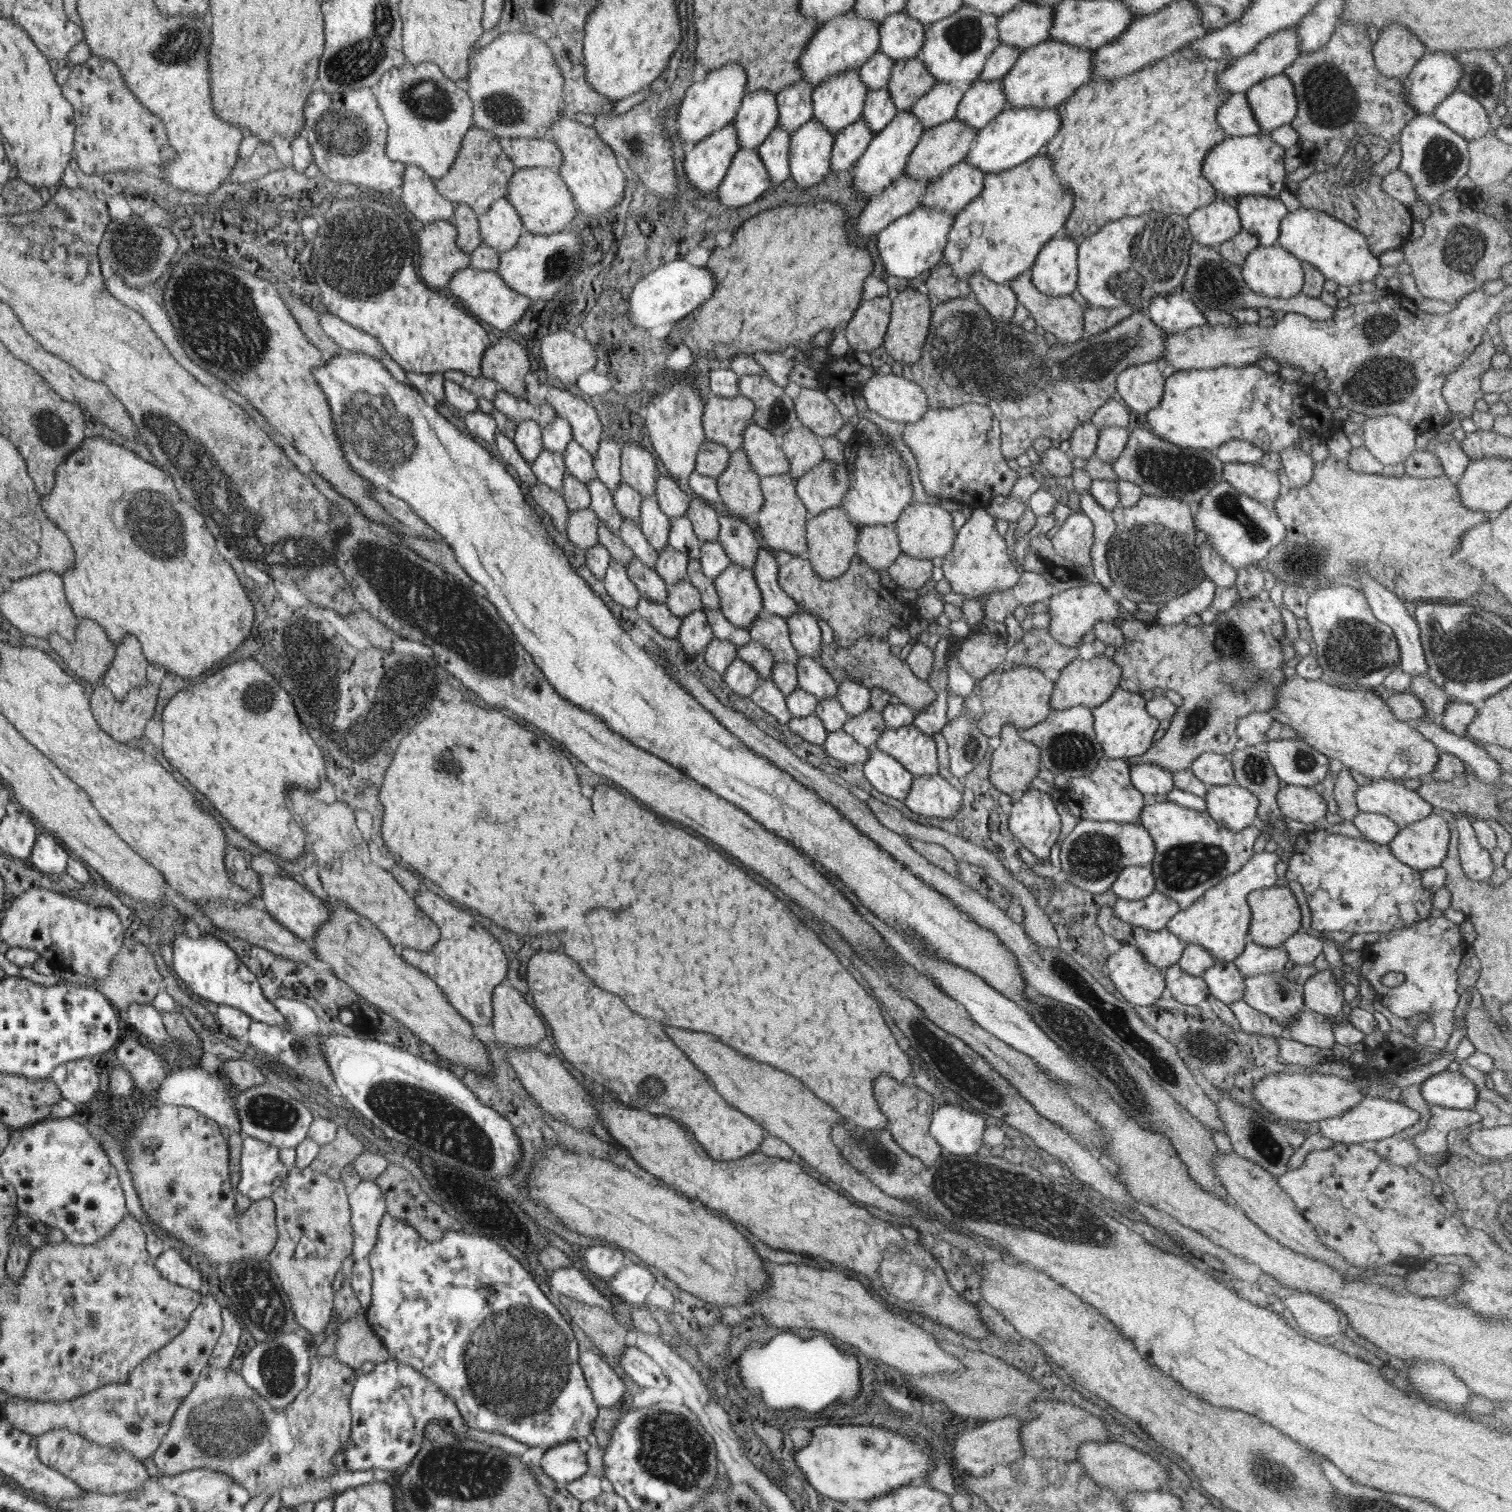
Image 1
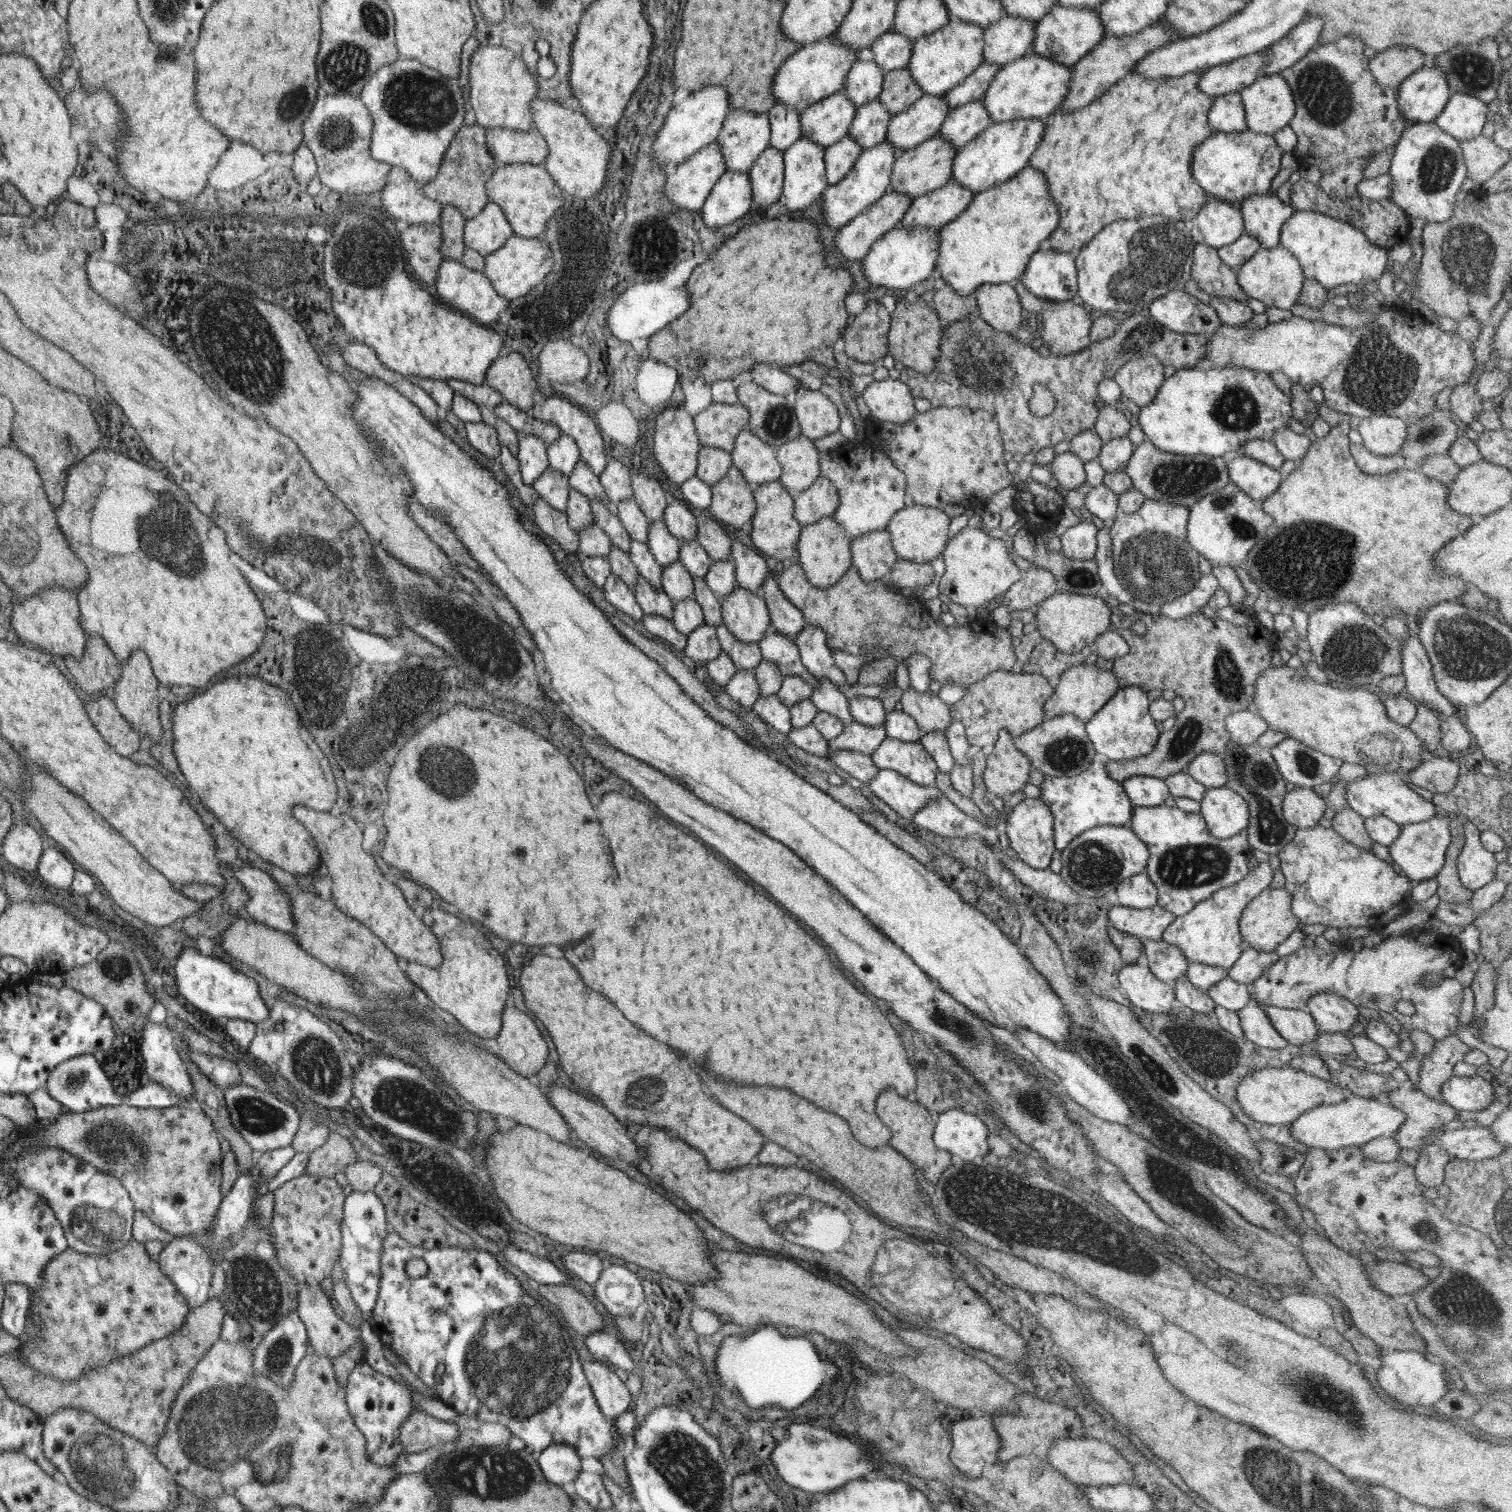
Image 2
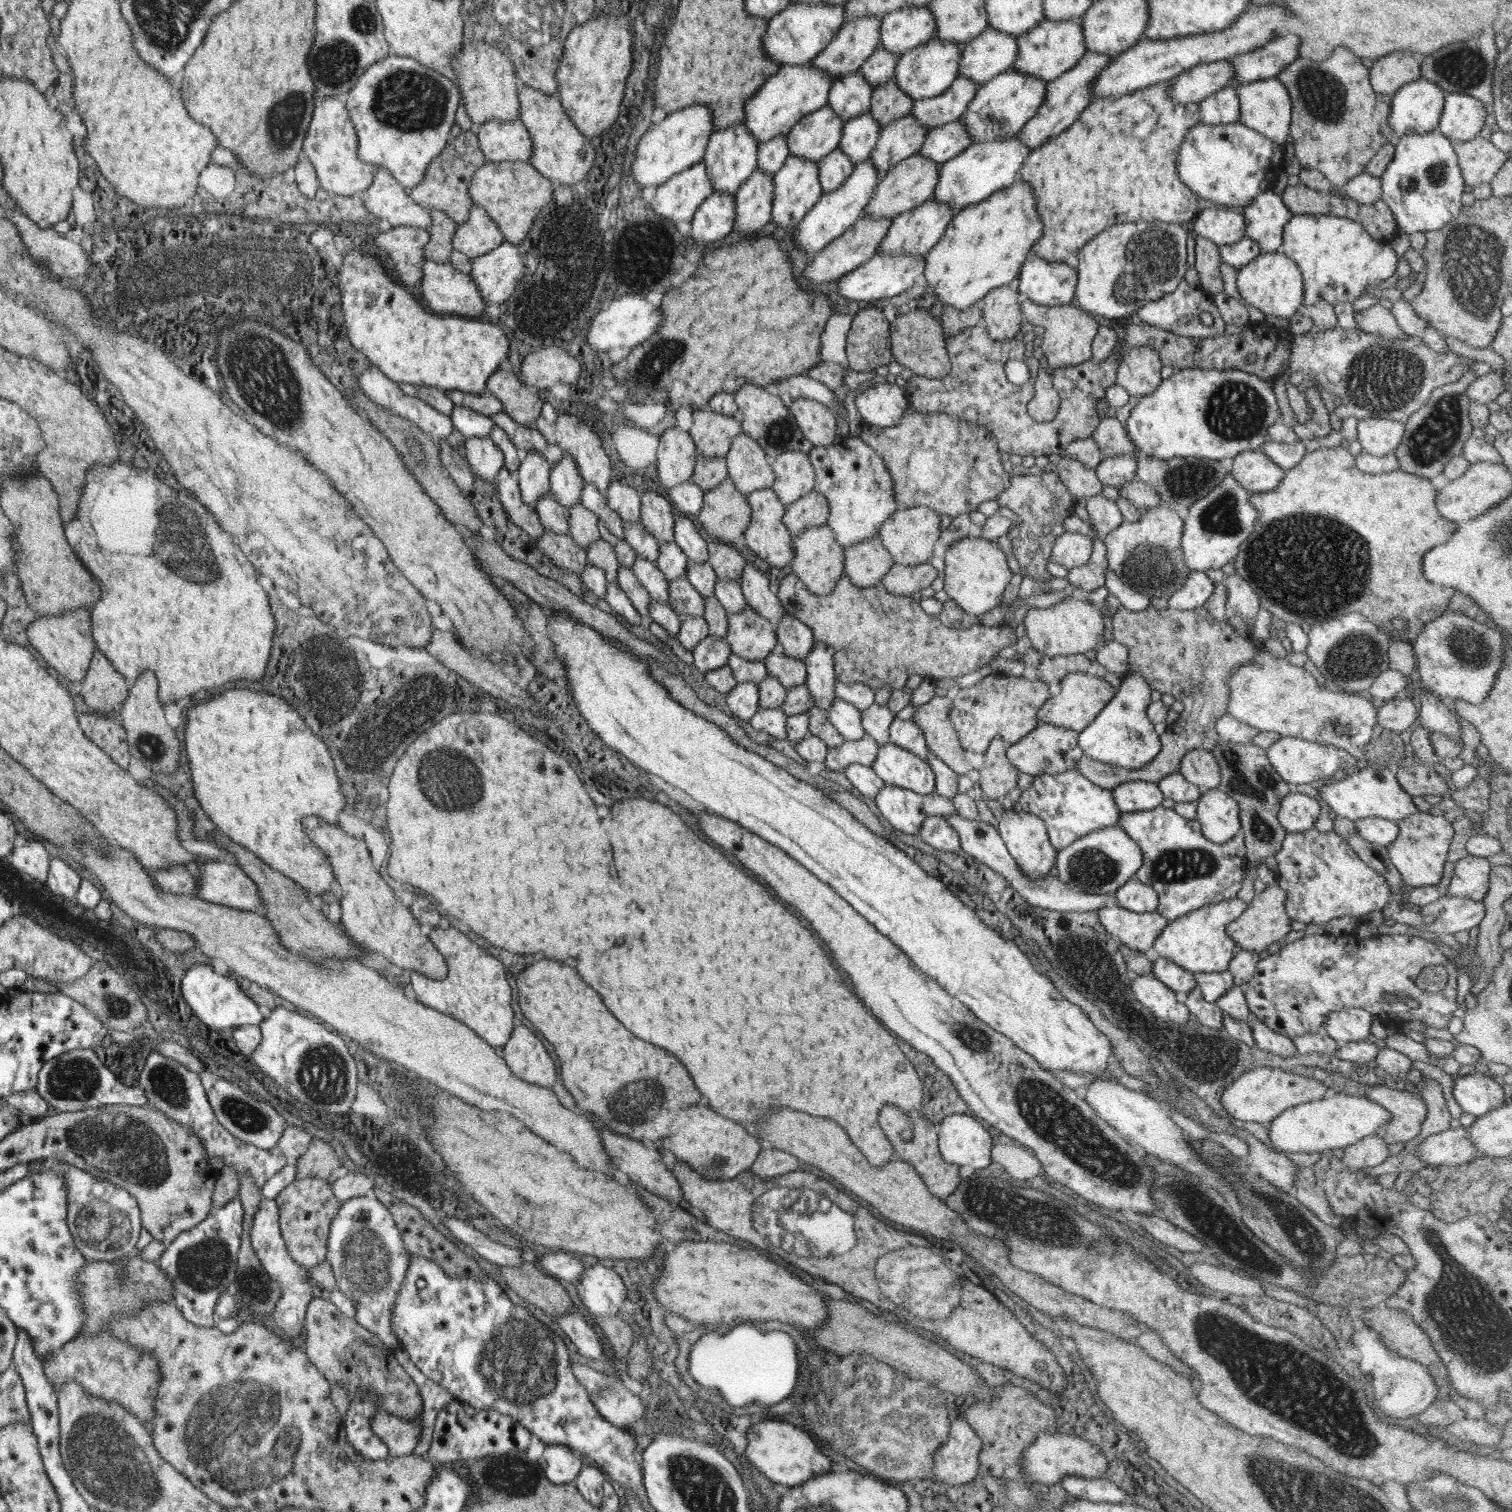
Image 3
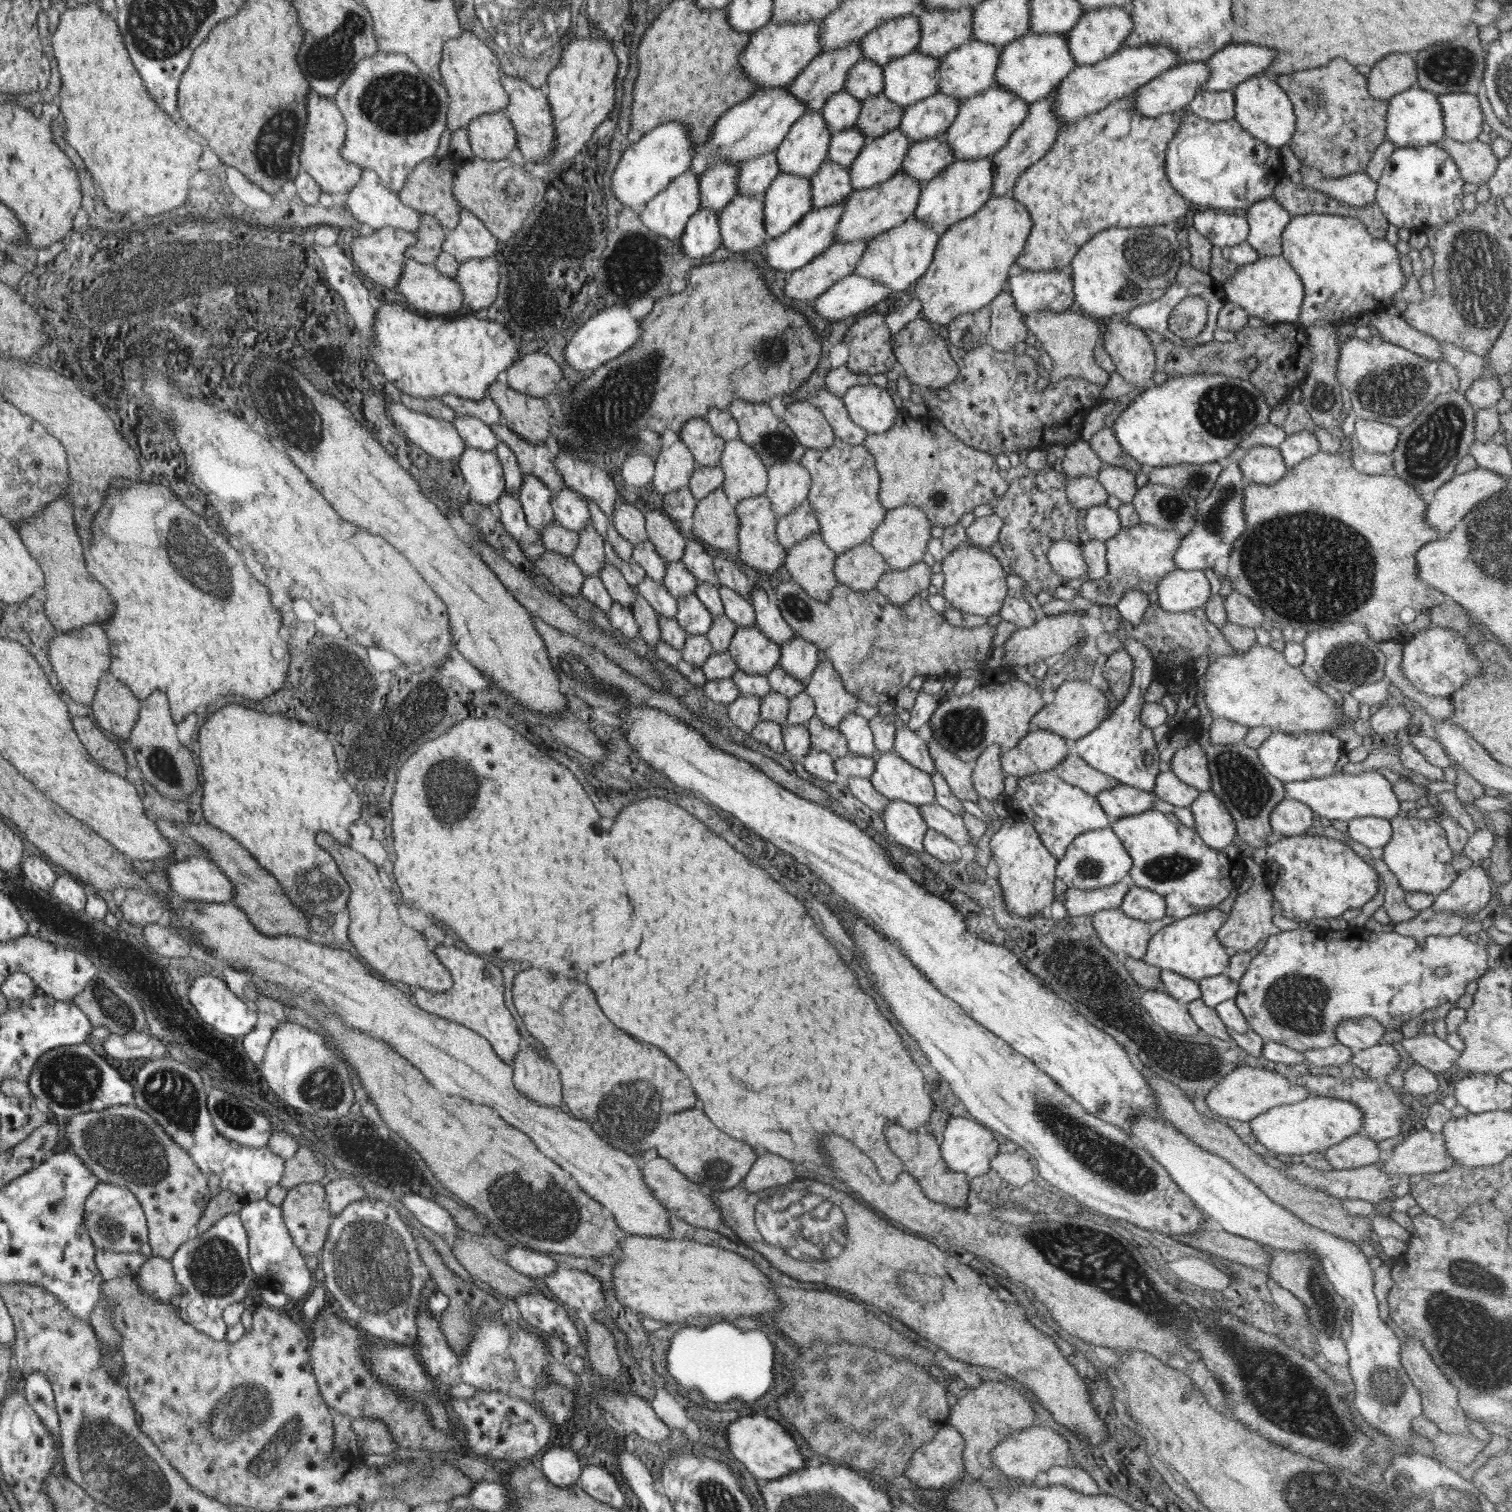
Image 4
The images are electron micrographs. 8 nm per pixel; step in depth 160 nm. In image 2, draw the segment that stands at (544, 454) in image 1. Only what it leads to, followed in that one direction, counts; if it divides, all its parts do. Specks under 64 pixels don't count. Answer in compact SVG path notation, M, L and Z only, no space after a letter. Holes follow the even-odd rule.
M548 466L531 485L550 506L565 512L570 492L569 478L565 474Z

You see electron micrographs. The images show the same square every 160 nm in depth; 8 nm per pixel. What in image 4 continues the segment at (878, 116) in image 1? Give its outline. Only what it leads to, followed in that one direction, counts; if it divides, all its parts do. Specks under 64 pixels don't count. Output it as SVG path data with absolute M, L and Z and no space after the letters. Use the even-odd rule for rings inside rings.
M856 127L837 132L831 137L828 159L848 169L860 154L868 138Z

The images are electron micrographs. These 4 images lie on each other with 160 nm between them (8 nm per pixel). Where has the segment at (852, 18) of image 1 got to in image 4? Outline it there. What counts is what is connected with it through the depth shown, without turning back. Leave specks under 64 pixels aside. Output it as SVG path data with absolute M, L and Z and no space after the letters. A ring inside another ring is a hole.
M788 86L759 90L753 93L747 101L734 105L716 122L709 139L696 146L697 153L688 171L692 171L700 178L711 168L711 162L716 158L740 166L741 162L749 161L752 157L775 151L794 123L806 113L807 106L802 101L792 98L787 88Z

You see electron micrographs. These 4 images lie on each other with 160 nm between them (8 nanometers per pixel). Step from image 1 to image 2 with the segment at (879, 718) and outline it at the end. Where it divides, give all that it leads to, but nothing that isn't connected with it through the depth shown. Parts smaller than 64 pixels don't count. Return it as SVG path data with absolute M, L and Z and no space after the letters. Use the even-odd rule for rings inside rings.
M854 721L848 724L837 738L828 741L829 758L833 758L833 752L836 749L850 749L871 756L886 736L887 730L885 729L885 725L873 727Z

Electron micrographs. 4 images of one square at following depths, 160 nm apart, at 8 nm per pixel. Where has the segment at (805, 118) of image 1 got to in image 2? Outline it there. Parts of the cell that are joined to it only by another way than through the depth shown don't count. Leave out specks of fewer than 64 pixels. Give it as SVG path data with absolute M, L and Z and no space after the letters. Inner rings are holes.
M776 103L768 112L770 122L770 146L784 152L800 138L800 114L784 103Z

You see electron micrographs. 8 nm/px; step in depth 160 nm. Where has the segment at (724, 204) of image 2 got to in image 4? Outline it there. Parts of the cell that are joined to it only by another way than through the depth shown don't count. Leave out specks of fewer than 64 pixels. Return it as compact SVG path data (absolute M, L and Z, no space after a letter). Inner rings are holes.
M700 207L690 218L686 232L680 238L683 252L688 258L704 258L723 244L719 227L719 213Z

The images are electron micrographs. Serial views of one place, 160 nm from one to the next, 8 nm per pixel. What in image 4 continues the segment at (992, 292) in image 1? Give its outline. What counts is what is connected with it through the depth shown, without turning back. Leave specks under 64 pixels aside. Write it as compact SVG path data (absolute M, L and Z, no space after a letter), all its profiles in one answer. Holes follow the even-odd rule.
M1003 290L989 304L991 326L986 342L997 351L1012 351L1018 342L1026 341L1027 327L1024 317L1017 309L1013 296Z

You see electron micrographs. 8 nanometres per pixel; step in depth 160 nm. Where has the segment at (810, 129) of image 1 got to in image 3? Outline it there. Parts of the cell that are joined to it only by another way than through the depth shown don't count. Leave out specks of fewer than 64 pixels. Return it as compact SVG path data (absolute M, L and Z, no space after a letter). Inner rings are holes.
M788 155L784 164L773 174L774 201L772 212L774 222L781 224L784 229L796 227L804 220L808 211L822 197L818 162Z

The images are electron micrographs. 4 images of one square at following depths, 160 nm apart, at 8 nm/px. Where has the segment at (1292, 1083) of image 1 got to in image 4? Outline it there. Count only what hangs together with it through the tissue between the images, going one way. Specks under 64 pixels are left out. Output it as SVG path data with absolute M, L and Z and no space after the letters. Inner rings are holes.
M1239 1066L1222 1078L1220 1083L1208 1093L1206 1104L1224 1121L1234 1118L1246 1122L1264 1114L1264 1111L1270 1108L1300 1102L1309 1096L1312 1096L1311 1090L1292 1084L1280 1071L1270 1067Z

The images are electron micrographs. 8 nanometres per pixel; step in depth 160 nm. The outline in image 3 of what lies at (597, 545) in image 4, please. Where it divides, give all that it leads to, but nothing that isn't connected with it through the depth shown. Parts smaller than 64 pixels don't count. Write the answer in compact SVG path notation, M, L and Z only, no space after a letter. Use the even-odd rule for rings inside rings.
M581 502L573 504L569 508L569 536L580 548L588 550L592 542L601 538L598 521L597 514L588 510Z

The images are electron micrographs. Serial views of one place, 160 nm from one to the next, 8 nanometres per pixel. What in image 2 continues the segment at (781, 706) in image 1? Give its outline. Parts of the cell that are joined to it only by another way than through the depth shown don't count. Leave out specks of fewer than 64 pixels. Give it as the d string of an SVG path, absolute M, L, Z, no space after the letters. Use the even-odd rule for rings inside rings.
M760 695L758 700L752 706L752 710L756 713L766 725L774 728L774 730L789 734L791 728L791 714L788 706L782 704L779 696Z

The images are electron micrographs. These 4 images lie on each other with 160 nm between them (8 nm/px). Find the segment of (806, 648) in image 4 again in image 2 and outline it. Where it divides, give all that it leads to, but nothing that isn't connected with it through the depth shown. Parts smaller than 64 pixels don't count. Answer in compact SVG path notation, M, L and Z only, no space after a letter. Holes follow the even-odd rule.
M770 570L765 576L761 588L761 594L770 613L772 628L794 640L806 624L802 611L785 598L777 579L772 576Z

